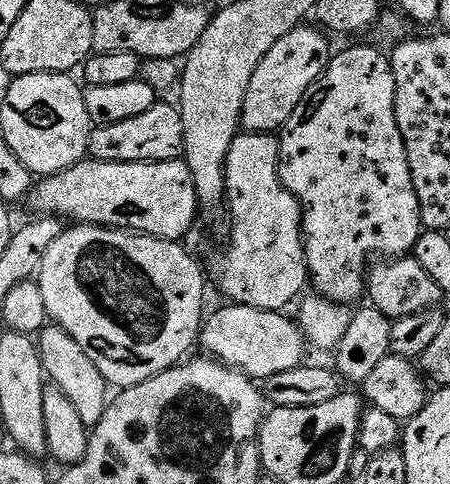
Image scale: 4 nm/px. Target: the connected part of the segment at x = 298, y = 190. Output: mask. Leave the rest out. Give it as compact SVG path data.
M352 47L341 55L333 54L328 61L328 68L318 77L314 85L298 101L298 109L288 119L288 124L282 128L280 140L280 183L300 203L302 216L302 234L304 236L304 259L308 262L310 287L319 298L329 299L331 303L341 305L359 304L366 295L366 268L369 266L368 258L371 255L384 255L380 257L404 257L415 248L422 234L420 221L420 206L418 193L414 189L414 181L408 164L408 154L402 141L402 133L398 129L396 120L396 86L392 72L392 60L376 47Z

